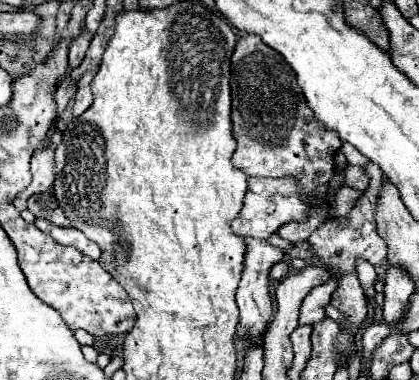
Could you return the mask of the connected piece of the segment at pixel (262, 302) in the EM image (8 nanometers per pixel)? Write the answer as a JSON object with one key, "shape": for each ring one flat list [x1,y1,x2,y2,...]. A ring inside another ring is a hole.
{"shape":[[244,237,246,243,246,259,244,259,244,271,242,271,242,279,238,285,238,293,236,293,236,303,240,309,240,325,238,325,238,335,242,335,246,339,252,341,260,341,260,335,266,329,266,323,272,315,272,299,268,293,268,269,284,259,282,249,274,247,272,243,268,243,268,239,254,239,254,237]]}

